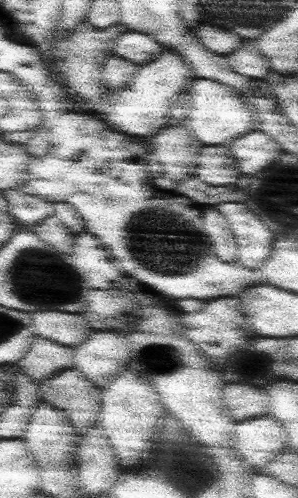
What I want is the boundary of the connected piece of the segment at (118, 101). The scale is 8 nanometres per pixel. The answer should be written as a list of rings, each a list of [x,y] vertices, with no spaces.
[[[87,19],[70,31],[59,26],[59,33],[55,33],[55,49],[51,49],[51,55],[57,58],[53,63],[57,63],[58,70],[67,77],[68,86],[85,101],[85,105],[99,113],[99,119],[109,121],[123,133],[155,135],[167,125],[167,117],[172,117],[171,109],[175,109],[180,93],[185,95],[185,105],[189,109],[189,93],[185,91],[191,81],[198,78],[193,66],[178,49],[164,46],[157,59],[141,64],[135,79],[123,91],[108,91],[101,77],[104,60],[115,48],[117,37],[128,31],[126,25],[119,23],[103,29],[96,28]]]

